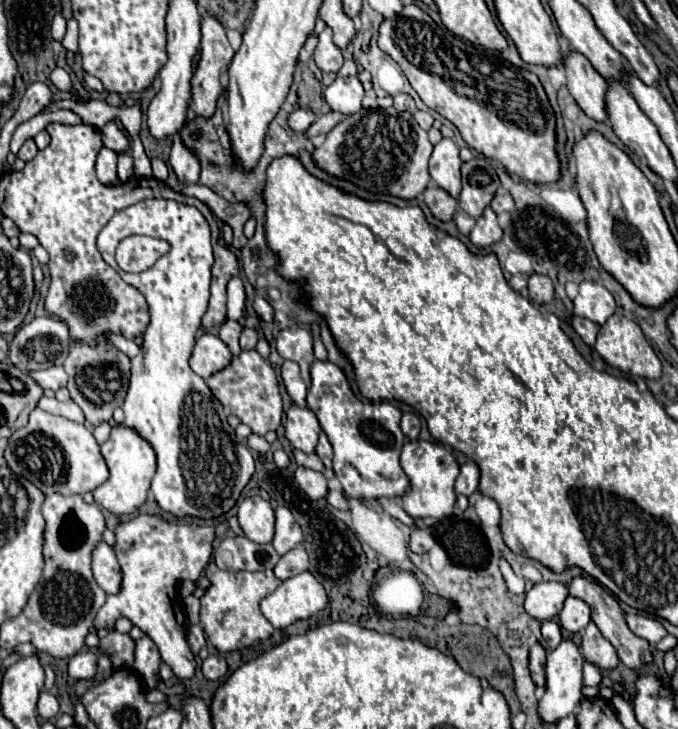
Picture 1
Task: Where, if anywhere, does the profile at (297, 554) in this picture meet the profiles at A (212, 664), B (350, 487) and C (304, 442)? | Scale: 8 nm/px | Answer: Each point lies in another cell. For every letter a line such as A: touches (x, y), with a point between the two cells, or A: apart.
A: apart
B: apart
C: apart

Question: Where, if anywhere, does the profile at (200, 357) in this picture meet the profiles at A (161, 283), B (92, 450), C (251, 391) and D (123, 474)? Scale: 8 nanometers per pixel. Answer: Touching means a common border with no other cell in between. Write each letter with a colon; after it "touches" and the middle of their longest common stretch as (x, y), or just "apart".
A: touches (189, 362)
B: apart
C: touches (220, 369)
D: apart

